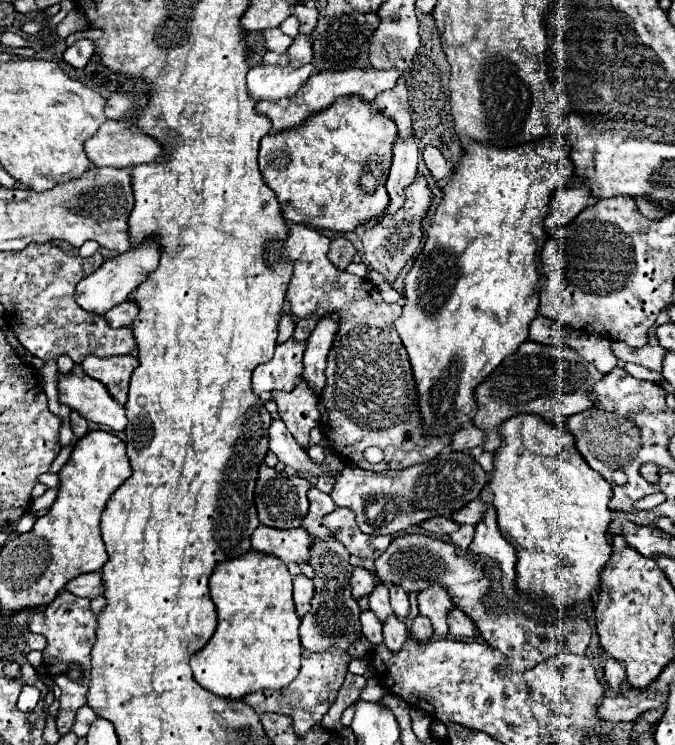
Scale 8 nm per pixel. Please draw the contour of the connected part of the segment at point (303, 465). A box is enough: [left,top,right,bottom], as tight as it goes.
[269,420,327,476]

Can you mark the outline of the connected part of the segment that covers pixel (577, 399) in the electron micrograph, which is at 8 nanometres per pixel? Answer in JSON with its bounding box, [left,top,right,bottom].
[473,340,603,452]

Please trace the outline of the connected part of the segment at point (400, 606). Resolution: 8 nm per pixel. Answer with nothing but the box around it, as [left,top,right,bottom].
[389,586,409,620]

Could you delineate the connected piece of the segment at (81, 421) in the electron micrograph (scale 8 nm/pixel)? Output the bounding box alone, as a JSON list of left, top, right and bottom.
[69,410,87,438]

